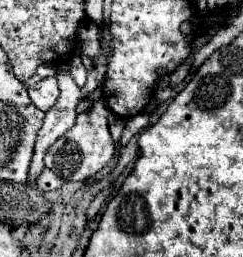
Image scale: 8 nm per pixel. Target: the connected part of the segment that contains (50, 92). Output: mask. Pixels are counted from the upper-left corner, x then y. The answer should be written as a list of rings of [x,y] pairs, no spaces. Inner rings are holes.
[[[54,76],[41,80],[35,87],[29,89],[29,97],[31,97],[33,105],[41,111],[49,111],[57,103],[59,95],[58,83]]]

